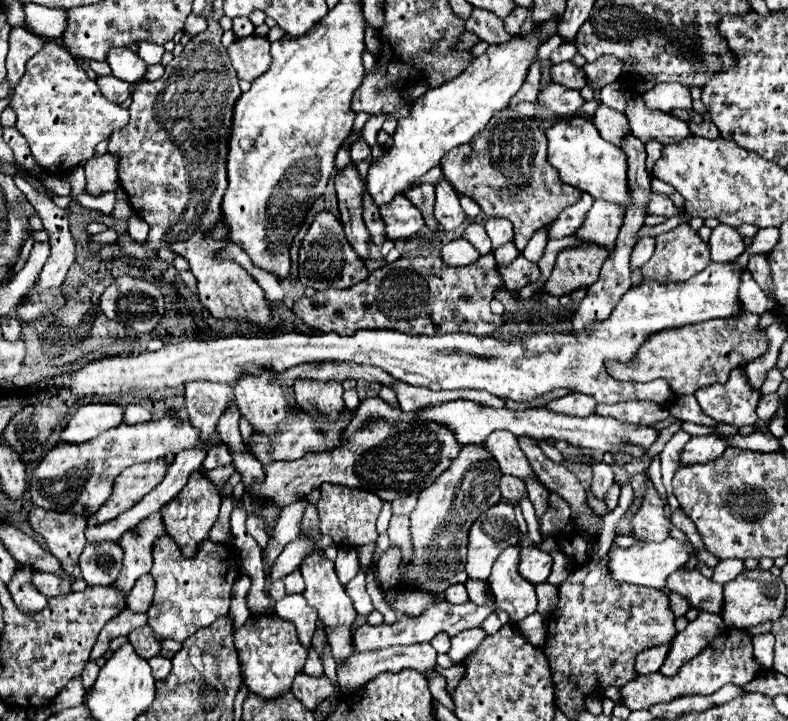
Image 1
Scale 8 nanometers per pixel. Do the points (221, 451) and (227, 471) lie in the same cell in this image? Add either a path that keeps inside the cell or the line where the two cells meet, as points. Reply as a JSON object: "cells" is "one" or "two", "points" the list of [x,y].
{"cells":"two","points":[[206,472],[213,470],[218,466],[232,464]]}

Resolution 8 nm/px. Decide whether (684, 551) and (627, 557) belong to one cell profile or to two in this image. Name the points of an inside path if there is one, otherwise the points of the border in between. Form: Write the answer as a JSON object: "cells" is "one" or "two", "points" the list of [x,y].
{"cells":"one","points":[[653,562]]}

